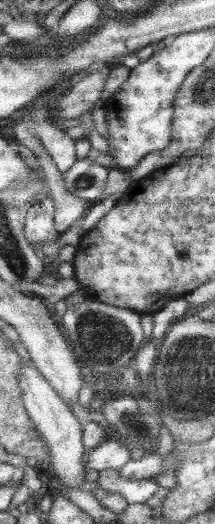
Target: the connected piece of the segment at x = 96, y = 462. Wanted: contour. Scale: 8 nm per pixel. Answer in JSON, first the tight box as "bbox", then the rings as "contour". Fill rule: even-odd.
{"bbox":[85,441,130,471],"contour":[[[103,441],[91,452],[85,454],[85,466],[87,470],[103,471],[105,469],[118,470],[125,465],[130,452],[121,441]]]}

